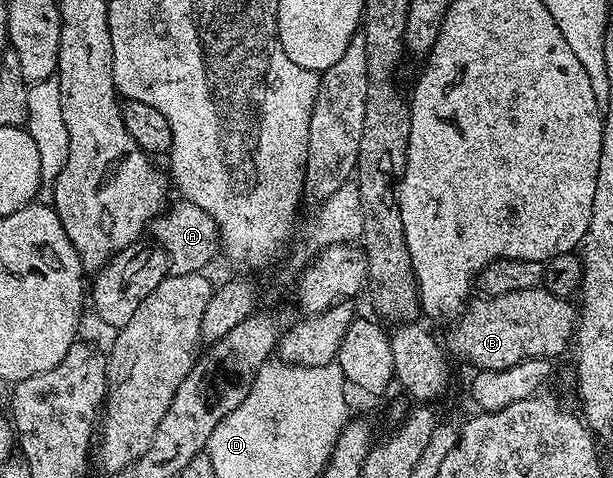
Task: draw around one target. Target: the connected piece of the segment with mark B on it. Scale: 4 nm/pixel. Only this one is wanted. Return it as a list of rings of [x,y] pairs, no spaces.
[[[539,286],[528,290],[516,290],[508,294],[482,298],[479,304],[471,303],[457,317],[454,329],[444,339],[445,347],[451,357],[459,356],[467,360],[474,370],[488,371],[506,370],[508,367],[524,363],[528,359],[547,359],[554,356],[567,355],[572,341],[576,336],[580,312],[577,307],[570,305],[571,301],[564,296],[558,296],[549,287]]]

